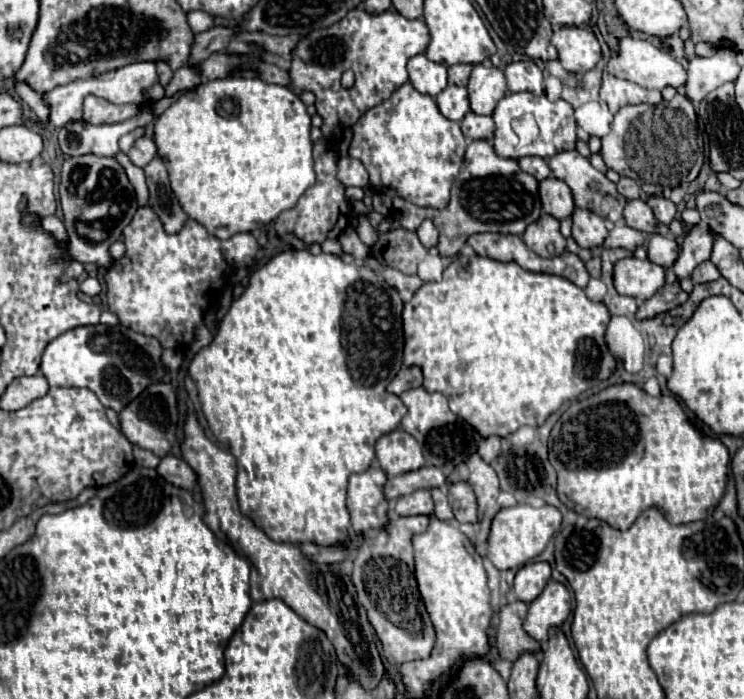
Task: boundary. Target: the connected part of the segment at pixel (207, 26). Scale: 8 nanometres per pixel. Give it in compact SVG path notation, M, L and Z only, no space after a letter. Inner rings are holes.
M189 12L187 14L187 20L189 20L189 26L195 34L201 34L201 32L207 32L215 26L213 22L213 16L207 14L207 12Z

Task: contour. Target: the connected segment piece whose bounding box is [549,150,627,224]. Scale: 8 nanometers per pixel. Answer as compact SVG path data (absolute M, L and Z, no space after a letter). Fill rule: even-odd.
M565 150L565 152L559 152L555 156L549 158L549 168L553 172L555 178L563 180L571 192L573 192L573 200L575 200L575 206L577 208L585 208L585 210L591 210L595 212L597 216L605 218L605 220L611 220L613 224L621 222L623 220L623 208L625 208L625 198L617 192L615 184L599 170L595 170L591 166L591 162L581 156L577 150Z

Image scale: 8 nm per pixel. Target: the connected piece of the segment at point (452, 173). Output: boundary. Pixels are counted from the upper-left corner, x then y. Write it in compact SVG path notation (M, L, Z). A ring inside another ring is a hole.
M407 82L357 120L349 156L363 162L377 194L389 194L391 198L395 194L415 206L445 208L465 148L467 142L459 122L445 118L431 96L417 92Z

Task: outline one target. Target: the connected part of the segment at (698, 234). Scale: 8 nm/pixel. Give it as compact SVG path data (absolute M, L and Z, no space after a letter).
M695 226L687 238L683 240L679 258L675 260L675 264L671 266L671 272L675 274L677 280L683 278L691 278L693 270L697 264L709 260L711 256L711 246L713 246L713 238L711 238L711 230L703 228L703 226Z

